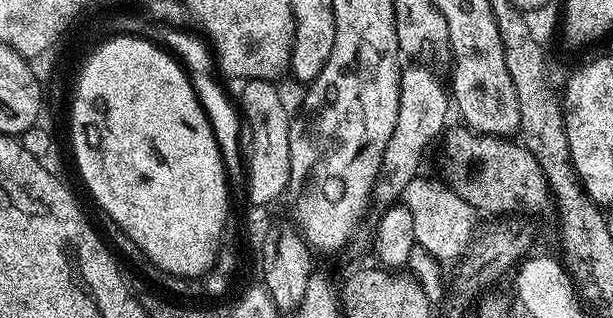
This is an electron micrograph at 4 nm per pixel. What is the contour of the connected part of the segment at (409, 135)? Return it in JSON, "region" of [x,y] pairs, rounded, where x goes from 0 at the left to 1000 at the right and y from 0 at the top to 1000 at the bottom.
{"region":[[[685,201],[657,211],[651,252],[649,377],[625,491],[623,547],[635,604],[651,619],[662,579],[684,550],[685,509],[695,459],[715,431],[736,355],[737,321],[729,274],[698,214]]]}

